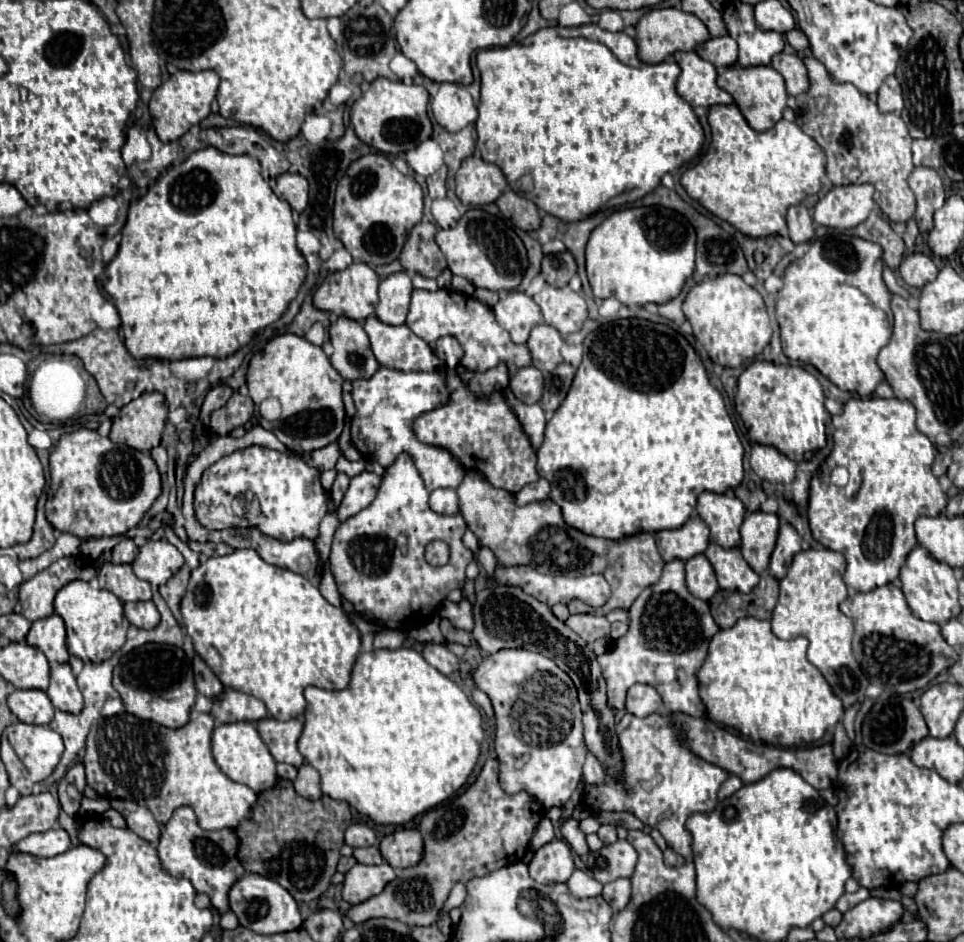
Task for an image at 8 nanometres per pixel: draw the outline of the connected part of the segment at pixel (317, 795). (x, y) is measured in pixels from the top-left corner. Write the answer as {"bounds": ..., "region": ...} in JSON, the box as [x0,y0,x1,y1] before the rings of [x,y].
{"bounds":[293,765,321,799],"region":[[[301,765],[299,767],[299,775],[293,781],[295,783],[295,791],[305,797],[305,799],[321,799],[321,789],[319,789],[319,773],[311,767],[311,765]]]}

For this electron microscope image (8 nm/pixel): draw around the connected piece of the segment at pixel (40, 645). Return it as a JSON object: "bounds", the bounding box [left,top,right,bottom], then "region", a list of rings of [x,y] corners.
{"bounds":[27,615,69,665],"region":[[[49,615],[45,619],[33,621],[27,633],[27,643],[43,651],[51,665],[65,663],[69,659],[65,647],[65,623],[61,623],[59,615]]]}

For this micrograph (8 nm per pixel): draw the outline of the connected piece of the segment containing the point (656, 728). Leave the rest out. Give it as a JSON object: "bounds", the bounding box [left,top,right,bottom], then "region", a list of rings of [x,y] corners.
{"bounds":[583,713,729,861],"region":[[[625,713],[617,723],[617,735],[621,753],[625,759],[625,783],[629,783],[629,791],[621,791],[617,783],[607,781],[601,787],[585,785],[585,801],[583,807],[593,811],[629,811],[639,817],[651,829],[657,829],[667,845],[685,857],[685,861],[693,861],[691,855],[691,837],[685,829],[685,821],[691,813],[711,811],[717,805],[719,785],[729,777],[727,771],[697,759],[689,749],[685,749],[679,741],[679,735],[671,727],[673,715],[649,715],[635,717]]]}

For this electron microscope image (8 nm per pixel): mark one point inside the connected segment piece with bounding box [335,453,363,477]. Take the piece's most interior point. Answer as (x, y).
(351, 468)

